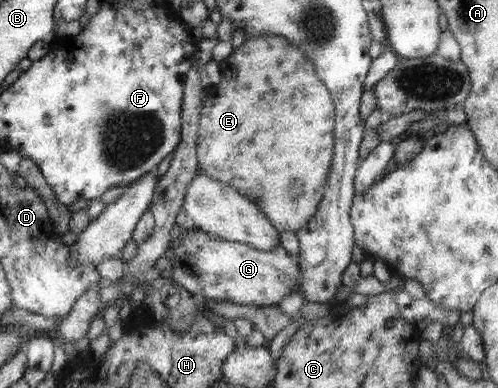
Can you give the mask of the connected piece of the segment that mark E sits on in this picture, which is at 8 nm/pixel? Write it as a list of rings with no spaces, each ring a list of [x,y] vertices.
[[[251,35],[247,38],[247,43],[238,48],[235,54],[222,64],[222,69],[221,82],[208,89],[207,100],[202,102],[196,140],[196,157],[201,166],[200,172],[207,173],[238,189],[264,211],[265,216],[272,221],[277,230],[297,232],[301,228],[308,227],[313,216],[319,210],[321,199],[324,198],[324,188],[327,186],[328,175],[331,174],[332,159],[335,158],[336,107],[335,101],[331,100],[331,90],[327,90],[327,85],[320,79],[313,61],[300,48],[297,48],[284,36],[279,35]]]

